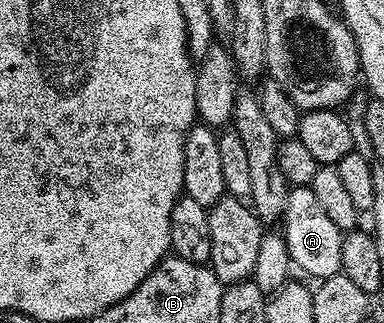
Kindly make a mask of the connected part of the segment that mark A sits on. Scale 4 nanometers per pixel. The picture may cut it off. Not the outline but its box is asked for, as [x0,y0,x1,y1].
[282,186,344,280]

